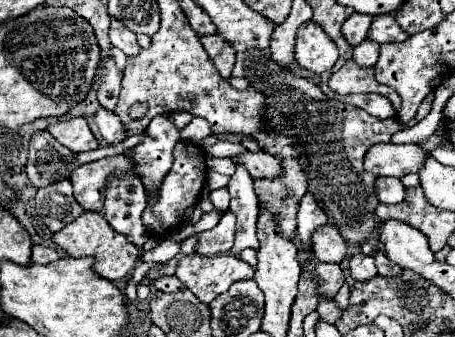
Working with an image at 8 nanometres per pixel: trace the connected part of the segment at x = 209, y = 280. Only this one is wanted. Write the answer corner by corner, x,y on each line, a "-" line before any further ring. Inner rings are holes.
187,256
179,262
175,276
205,304
209,304
217,294
229,290
233,282
253,278
253,266
237,256

